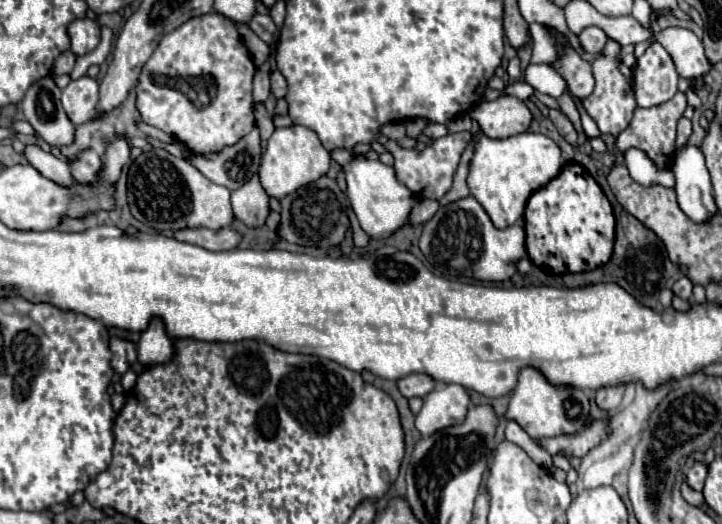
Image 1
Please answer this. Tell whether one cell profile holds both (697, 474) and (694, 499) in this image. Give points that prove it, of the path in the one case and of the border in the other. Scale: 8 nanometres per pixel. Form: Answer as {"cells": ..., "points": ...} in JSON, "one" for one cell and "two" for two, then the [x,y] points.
{"cells":"two","points":[[685,476],[687,477],[688,485],[690,485],[692,489],[695,489],[699,492],[703,492]]}

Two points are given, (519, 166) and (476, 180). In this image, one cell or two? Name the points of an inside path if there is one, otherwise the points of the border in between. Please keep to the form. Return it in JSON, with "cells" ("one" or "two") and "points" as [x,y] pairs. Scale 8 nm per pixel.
{"cells":"one","points":[[498,160]]}

